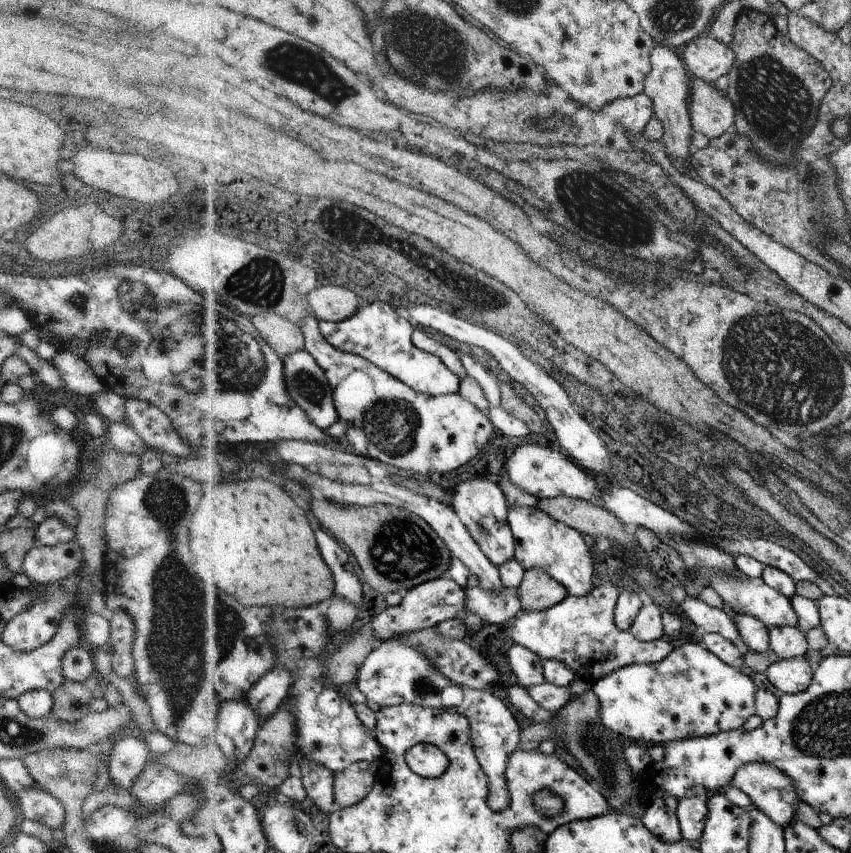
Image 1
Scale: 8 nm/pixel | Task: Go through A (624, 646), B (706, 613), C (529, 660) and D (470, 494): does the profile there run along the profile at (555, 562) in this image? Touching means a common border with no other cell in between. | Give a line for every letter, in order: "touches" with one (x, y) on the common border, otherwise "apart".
A: touches (579, 595)
B: apart
C: apart
D: touches (512, 532)

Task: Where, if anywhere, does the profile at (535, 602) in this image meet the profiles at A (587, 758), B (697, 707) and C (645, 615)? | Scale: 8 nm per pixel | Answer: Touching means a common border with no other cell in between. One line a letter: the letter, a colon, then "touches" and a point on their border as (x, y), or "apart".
A: apart
B: apart
C: apart

